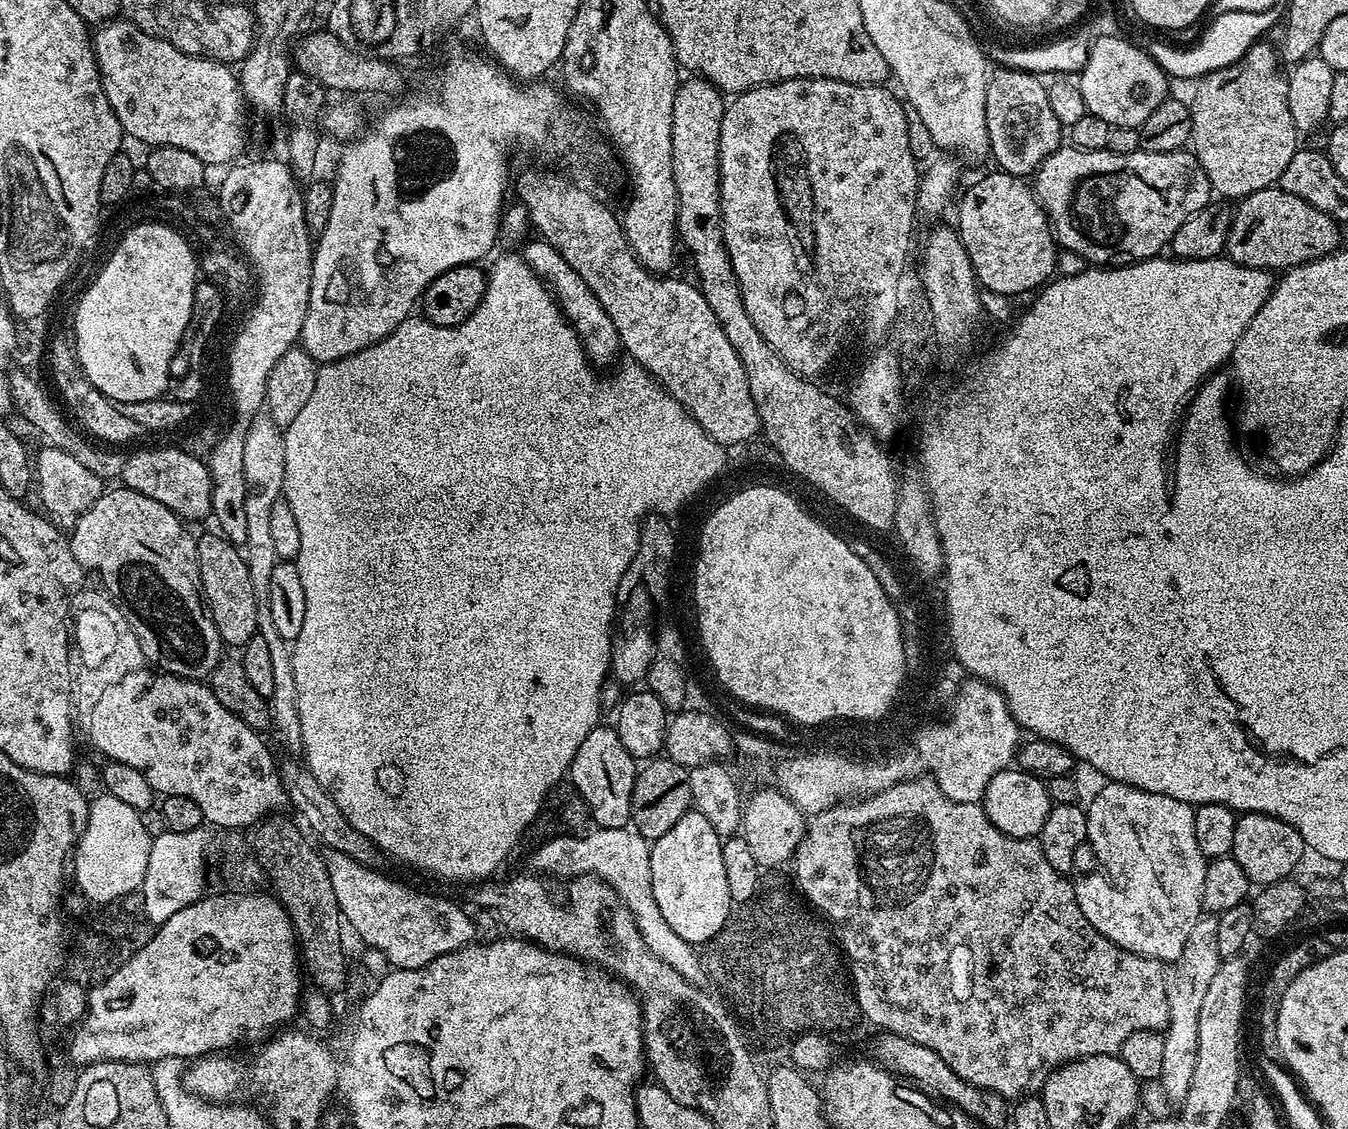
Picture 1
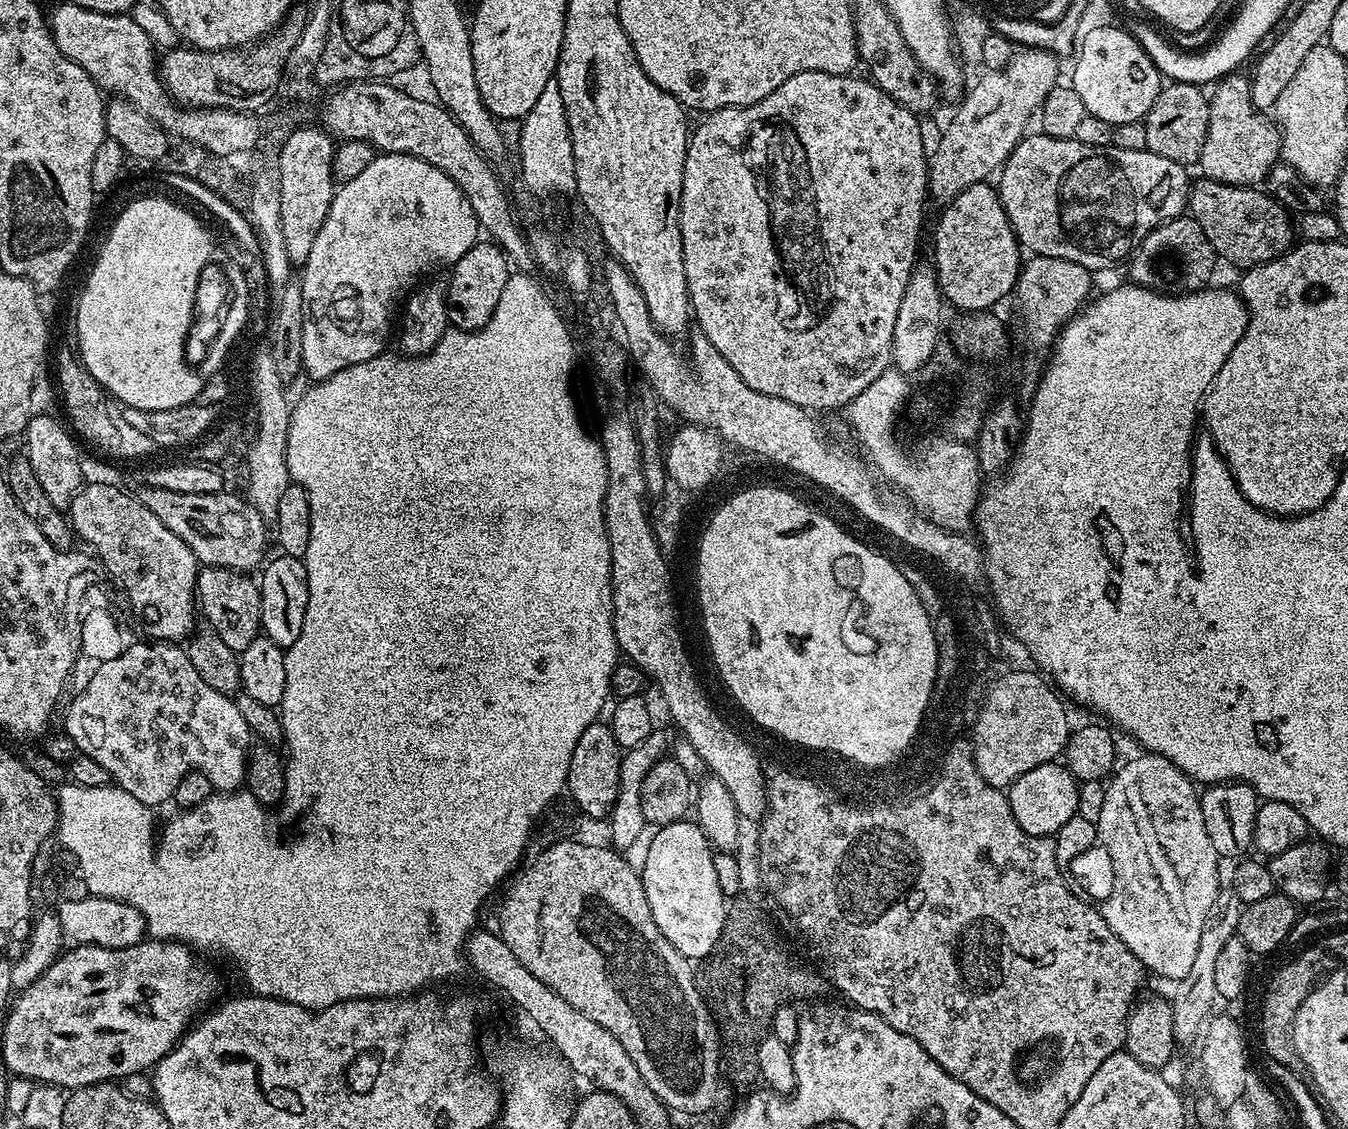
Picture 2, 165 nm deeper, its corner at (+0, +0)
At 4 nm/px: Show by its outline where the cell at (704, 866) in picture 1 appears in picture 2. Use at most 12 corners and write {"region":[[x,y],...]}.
{"region":[[688,818],[657,827],[646,902],[689,960],[712,952],[725,894]]}

